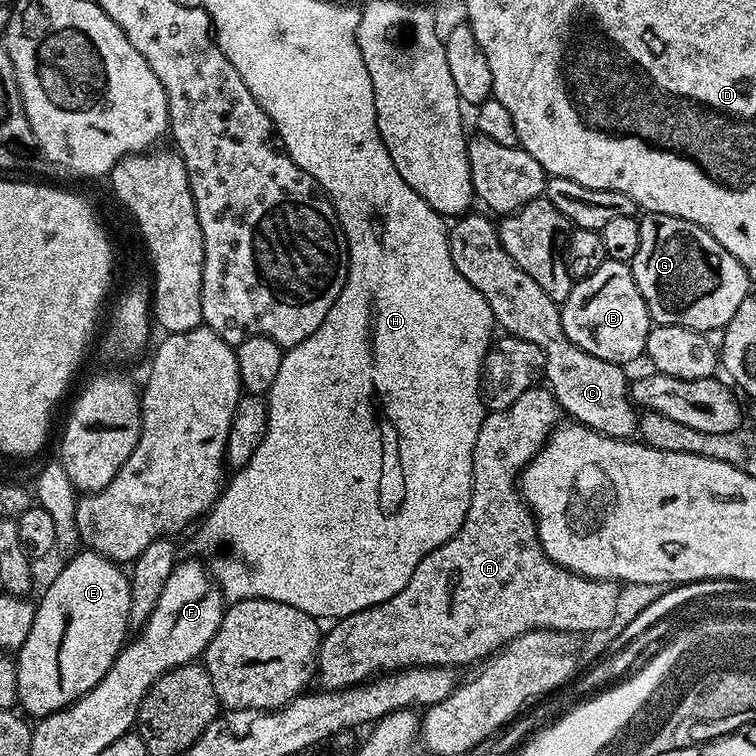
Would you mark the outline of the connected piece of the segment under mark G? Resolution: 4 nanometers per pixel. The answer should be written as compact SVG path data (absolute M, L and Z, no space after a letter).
M644 212L639 217L640 229L642 230L642 243L638 245L638 254L634 254L632 259L632 273L634 274L634 282L638 282L638 290L642 294L642 298L648 307L648 315L652 317L656 324L673 324L674 326L686 326L695 332L712 334L712 331L723 330L730 322L730 318L734 318L734 310L738 310L738 306L742 306L742 302L750 295L750 281L747 270L742 266L742 262L738 262L738 258L734 258L734 254L730 254L730 250L726 250L726 246L722 246L716 241L712 235L702 226L698 226L689 220L683 220L677 216L667 216L661 212Z

